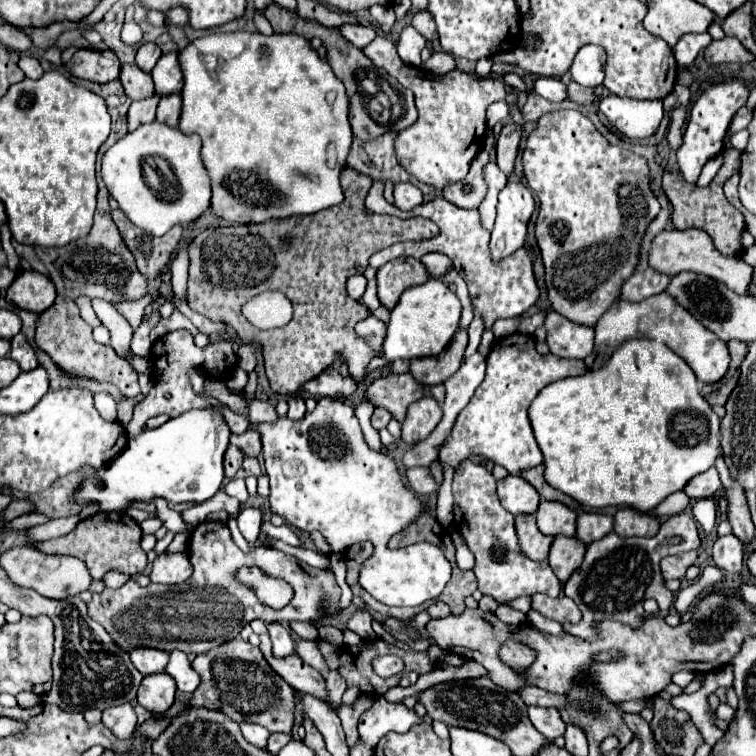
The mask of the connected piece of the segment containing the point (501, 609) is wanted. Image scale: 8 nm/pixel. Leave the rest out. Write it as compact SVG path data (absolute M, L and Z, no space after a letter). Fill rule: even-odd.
M499 605L495 615L501 622L509 625L519 626L519 624L524 624L526 622L526 614L508 605Z

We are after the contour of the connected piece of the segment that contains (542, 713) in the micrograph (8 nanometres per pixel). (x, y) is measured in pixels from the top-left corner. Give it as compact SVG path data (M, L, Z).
M529 706L529 720L549 742L563 736L563 732L565 732L565 722L561 720L557 708Z

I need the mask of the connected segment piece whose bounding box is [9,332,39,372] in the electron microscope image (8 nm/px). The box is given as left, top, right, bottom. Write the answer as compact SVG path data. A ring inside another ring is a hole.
M21 332L11 338L11 352L9 354L11 354L11 358L15 362L19 362L19 366L21 366L23 372L33 370L33 368L39 366L37 356L35 356L35 350L29 346L25 334L21 334Z

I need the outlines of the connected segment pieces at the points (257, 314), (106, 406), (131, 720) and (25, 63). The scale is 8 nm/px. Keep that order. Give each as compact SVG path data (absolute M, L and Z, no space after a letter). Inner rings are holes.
M265 290L242 308L243 315L255 327L262 330L285 326L291 320L293 308L290 300L279 290Z
M99 392L95 394L95 408L105 420L117 420L117 410L115 410L115 400L111 398L109 392Z
M121 704L103 710L102 722L119 740L131 740L137 726L135 710L131 704Z
M21 56L19 62L17 62L17 66L23 70L23 74L25 74L27 78L39 78L39 76L43 74L41 64L39 64L35 58L31 58L31 56Z

